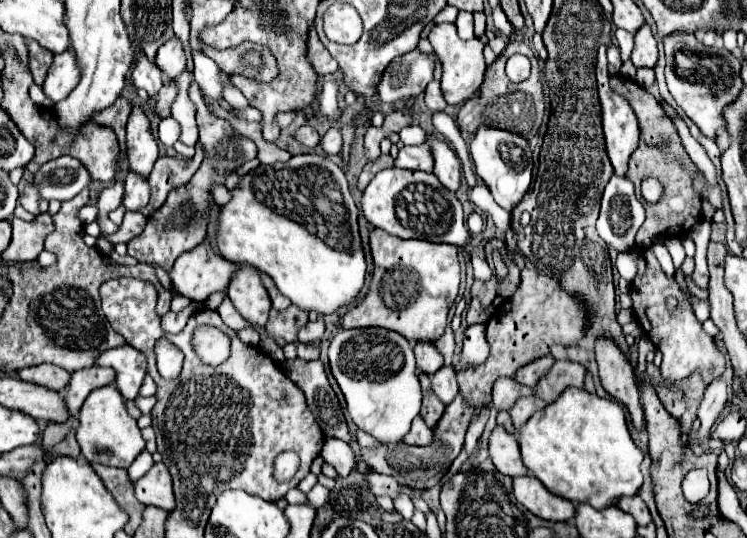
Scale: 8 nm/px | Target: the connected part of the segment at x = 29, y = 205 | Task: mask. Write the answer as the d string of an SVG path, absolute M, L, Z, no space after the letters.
M27 185L25 193L19 197L19 203L33 215L39 215L39 213L45 213L47 211L47 203L45 201L39 201L37 197L37 189L33 185Z

